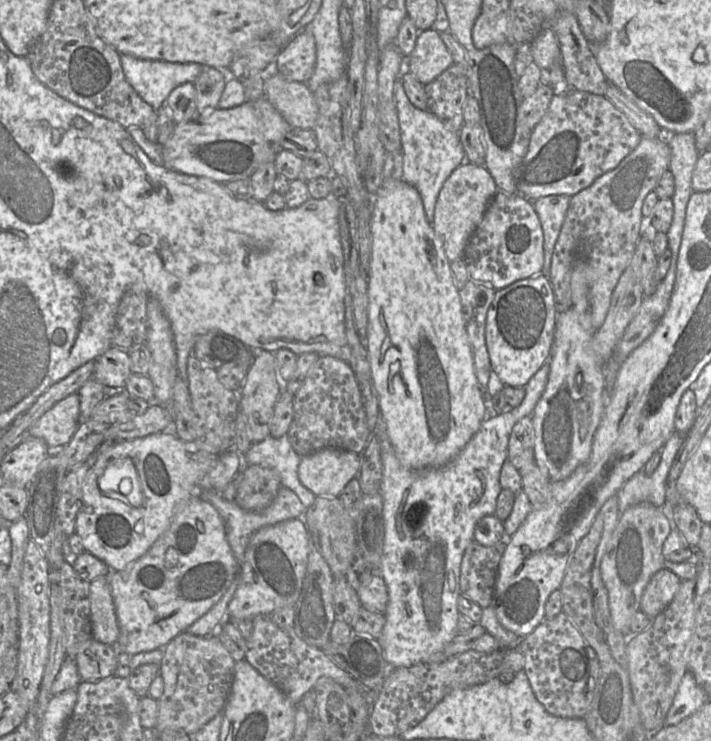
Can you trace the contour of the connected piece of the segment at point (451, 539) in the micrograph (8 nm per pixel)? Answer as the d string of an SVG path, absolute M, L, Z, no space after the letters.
M548 360L524 387L525 396L519 406L507 408L502 412L489 413L480 429L461 452L452 461L439 468L421 471L405 468L395 455L379 411L379 418L373 432L380 442L383 465L379 493L383 501L385 536L380 575L388 588L389 601L384 613L386 622L377 640L390 668L440 663L447 659L444 648L459 633L457 599L461 594L460 566L465 549L474 541L474 528L478 520L495 514L497 497L502 489L499 482L500 471L508 459L511 431L518 421L532 415L546 388L549 371Z

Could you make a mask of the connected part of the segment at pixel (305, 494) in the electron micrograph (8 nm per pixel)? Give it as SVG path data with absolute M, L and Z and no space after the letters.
M288 435L279 438L266 437L254 443L244 455L244 465L260 465L274 469L283 487L292 490L305 507L309 507L316 496L298 479L298 466L301 460L293 449Z

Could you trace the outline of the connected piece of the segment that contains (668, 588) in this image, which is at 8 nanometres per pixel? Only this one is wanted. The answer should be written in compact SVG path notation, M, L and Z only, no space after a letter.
M669 569L657 571L645 587L640 601L640 611L654 619L673 600L681 582L682 580Z

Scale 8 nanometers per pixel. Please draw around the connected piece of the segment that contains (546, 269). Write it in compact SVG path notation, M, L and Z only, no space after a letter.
M549 195L538 198L533 207L540 220L543 231L544 265L541 274L549 279L552 256L560 234L571 197Z

